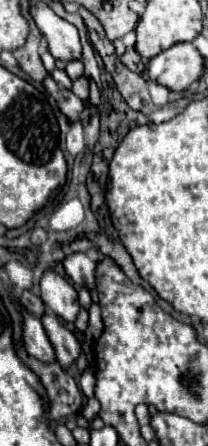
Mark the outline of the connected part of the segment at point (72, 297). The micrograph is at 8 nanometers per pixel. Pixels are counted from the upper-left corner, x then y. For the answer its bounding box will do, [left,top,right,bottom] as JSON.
[40,270,80,322]

